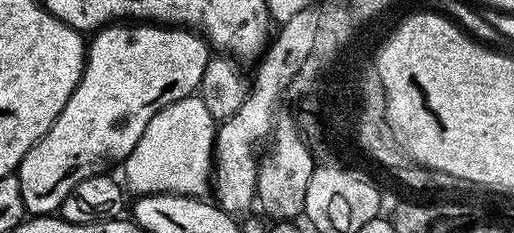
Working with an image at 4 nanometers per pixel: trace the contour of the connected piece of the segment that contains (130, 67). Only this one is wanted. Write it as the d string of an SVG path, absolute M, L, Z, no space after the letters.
M120 21L95 32L87 44L84 72L74 93L70 93L70 101L66 101L54 125L20 162L18 174L25 212L32 217L59 212L62 201L70 197L70 189L74 189L78 181L105 174L111 163L123 164L134 145L138 145L138 137L146 133L150 117L166 109L166 105L189 98L199 88L209 58L210 48L204 36L191 29L153 25L147 21L136 21L131 25Z

